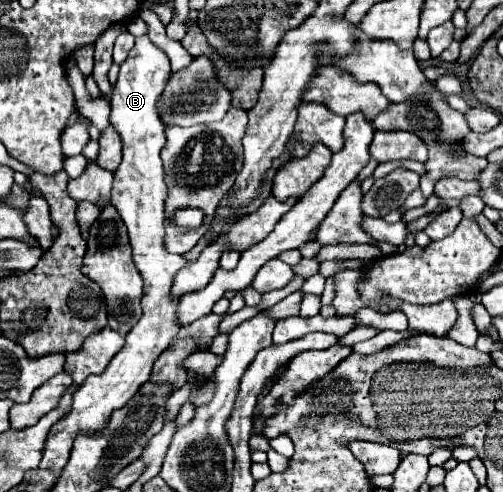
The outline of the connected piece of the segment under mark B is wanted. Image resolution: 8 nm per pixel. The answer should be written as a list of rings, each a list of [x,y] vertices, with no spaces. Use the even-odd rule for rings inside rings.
[[[148,35],[138,37],[136,45],[128,53],[126,61],[120,65],[118,81],[112,89],[112,113],[110,123],[120,133],[122,139],[122,163],[114,171],[114,187],[112,187],[112,205],[120,213],[132,245],[132,255],[136,269],[144,279],[144,297],[142,297],[142,317],[134,325],[134,329],[126,335],[124,349],[112,357],[108,369],[96,377],[88,377],[82,387],[74,393],[72,411],[58,421],[46,439],[42,467],[60,475],[64,465],[68,463],[72,443],[80,433],[100,433],[108,423],[108,417],[124,407],[150,377],[154,361],[160,353],[170,345],[172,337],[178,334],[181,325],[178,323],[176,309],[178,302],[172,302],[172,281],[174,275],[186,265],[182,255],[172,255],[164,249],[164,171],[160,151],[166,143],[164,125],[156,113],[156,101],[164,91],[170,77],[170,61],[168,55],[158,49]]]

